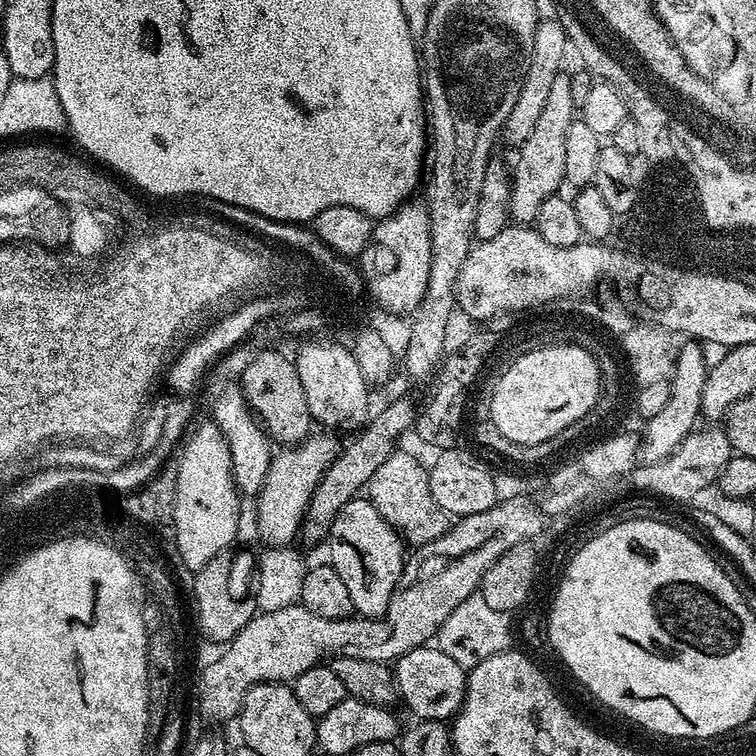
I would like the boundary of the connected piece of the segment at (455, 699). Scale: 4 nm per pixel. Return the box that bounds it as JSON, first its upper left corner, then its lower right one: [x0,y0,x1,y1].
[394,646,468,721]

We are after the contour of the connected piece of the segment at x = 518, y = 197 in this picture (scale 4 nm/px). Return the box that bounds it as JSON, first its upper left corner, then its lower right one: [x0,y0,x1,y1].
[508,70,578,222]

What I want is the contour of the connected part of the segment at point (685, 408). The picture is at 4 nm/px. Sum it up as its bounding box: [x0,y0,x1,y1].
[639,342,710,463]

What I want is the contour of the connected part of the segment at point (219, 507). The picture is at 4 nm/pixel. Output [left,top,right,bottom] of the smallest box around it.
[170,422,242,574]

